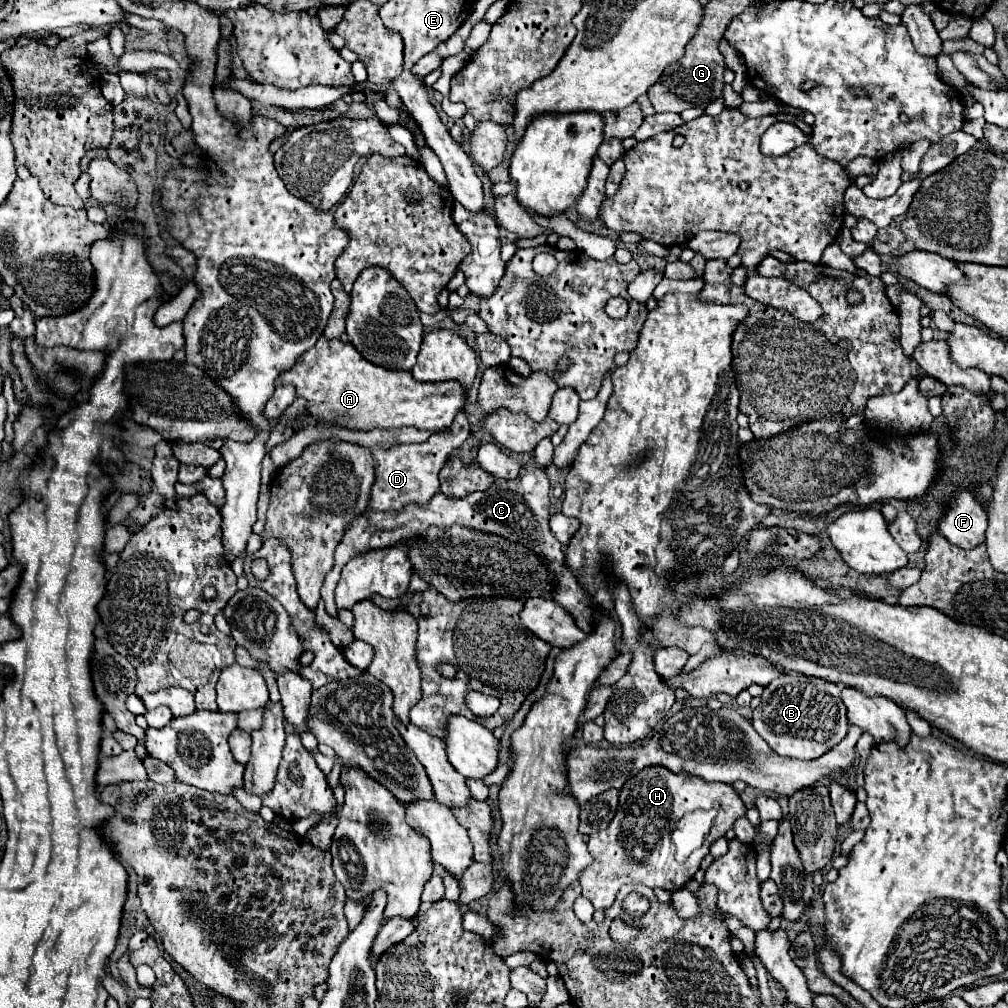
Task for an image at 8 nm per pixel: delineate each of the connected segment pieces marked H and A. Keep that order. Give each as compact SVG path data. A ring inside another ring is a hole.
M650 767L642 773L630 777L626 785L620 789L620 805L618 813L610 821L610 825L590 835L588 849L594 855L594 865L586 869L580 877L582 895L592 901L596 909L606 911L614 901L622 885L648 885L650 889L664 889L664 891L678 891L682 889L694 873L700 869L700 861L708 855L710 843L722 837L738 817L746 813L746 807L738 793L726 783L706 783L698 781L698 777L678 777L662 767ZM714 805L720 805L718 817L708 833L704 845L694 851L686 863L676 861L676 847L670 839L676 823L690 811L702 809L708 811Z
M324 335L318 339L314 349L306 351L294 369L288 369L282 373L280 383L294 385L296 397L304 397L308 403L308 413L328 425L340 425L346 429L358 429L358 431L370 431L374 427L380 429L398 429L398 427L416 427L424 431L436 431L448 427L456 413L466 405L464 389L458 381L440 381L440 383L418 383L410 371L388 371L384 367L378 367L370 361L366 361L358 349L350 343L342 343L340 339L326 339Z

